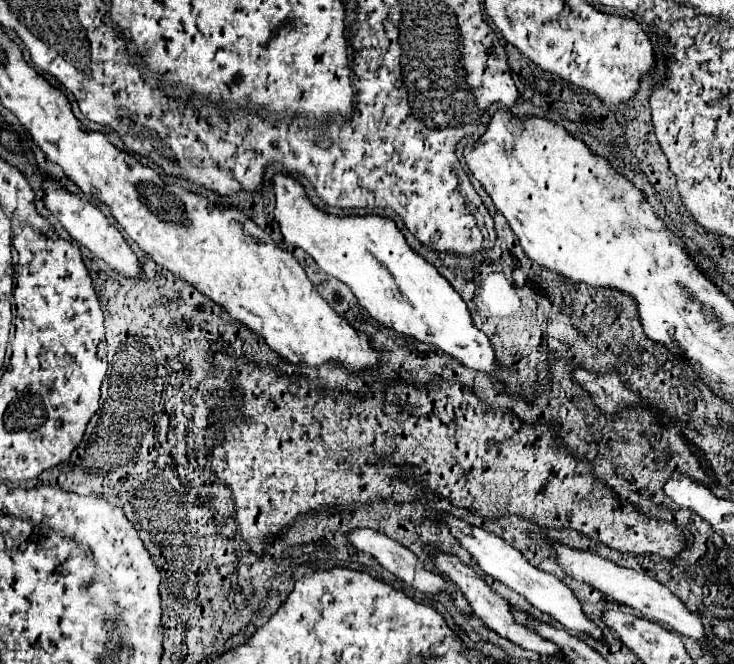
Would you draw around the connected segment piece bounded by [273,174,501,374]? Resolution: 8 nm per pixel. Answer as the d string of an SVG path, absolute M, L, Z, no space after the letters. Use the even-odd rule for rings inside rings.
M277 174L273 184L277 194L275 218L281 224L285 242L307 250L323 272L345 282L357 296L359 306L365 308L373 320L403 336L441 348L447 356L471 370L495 374L501 368L489 338L475 328L463 298L435 266L409 248L391 218L378 214L325 214L307 200L303 186L295 178Z

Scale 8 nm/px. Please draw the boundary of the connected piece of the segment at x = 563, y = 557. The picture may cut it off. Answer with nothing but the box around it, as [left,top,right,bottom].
[549,542,705,640]

